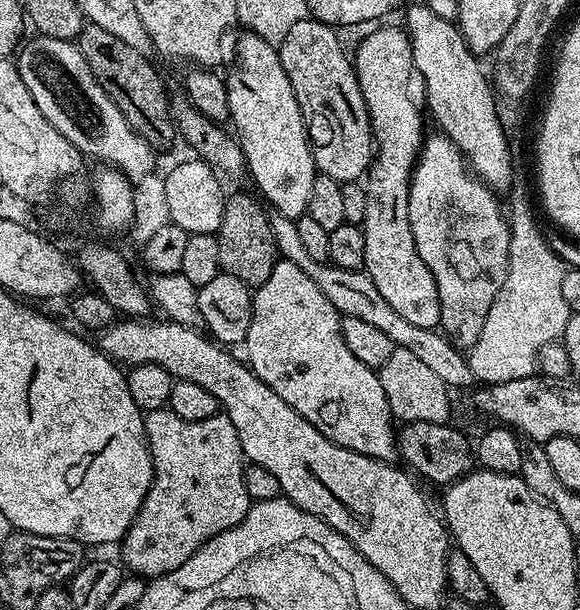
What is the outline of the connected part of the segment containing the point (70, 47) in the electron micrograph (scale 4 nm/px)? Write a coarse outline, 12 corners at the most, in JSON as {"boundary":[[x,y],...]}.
{"boundary":[[39,35],[16,63],[40,114],[131,182],[155,149],[77,43]]}

